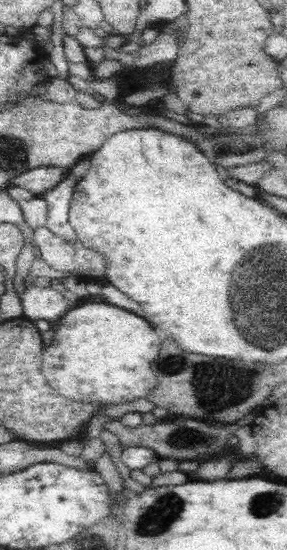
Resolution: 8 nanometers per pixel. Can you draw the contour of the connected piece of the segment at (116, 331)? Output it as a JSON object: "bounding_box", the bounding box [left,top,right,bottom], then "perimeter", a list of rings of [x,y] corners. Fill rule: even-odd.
{"bounding_box":[42,302,163,405],"perimeter":[[[108,302],[72,306],[56,321],[53,338],[52,345],[43,351],[42,371],[54,390],[66,395],[68,399],[117,405],[144,398],[151,387],[157,385],[150,362],[159,354],[158,349],[163,337],[157,334],[156,328],[147,318],[140,317],[132,311],[126,311]]]}

